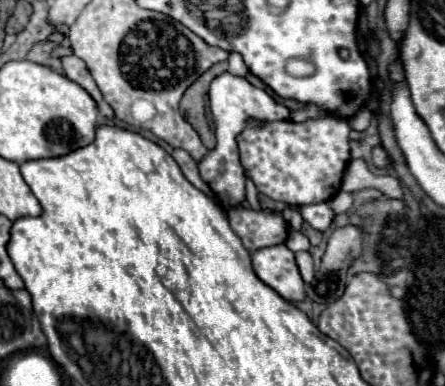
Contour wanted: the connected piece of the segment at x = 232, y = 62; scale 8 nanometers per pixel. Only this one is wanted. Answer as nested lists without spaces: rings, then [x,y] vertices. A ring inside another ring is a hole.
[[[230,53],[228,57],[229,73],[235,73],[235,75],[239,75],[239,77],[247,77],[247,81],[251,81],[255,87],[263,87],[263,83],[261,83],[257,77],[253,77],[253,75],[249,73],[248,68],[242,60],[239,53]]]

